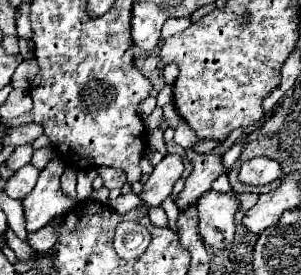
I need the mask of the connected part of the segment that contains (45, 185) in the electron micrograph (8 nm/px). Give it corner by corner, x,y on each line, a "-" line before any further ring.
59,158
51,160
47,168
39,174
39,180
33,192
23,200
29,232
43,228
53,216
63,216
77,204
61,190
59,178
63,174
63,168
65,166
63,162
59,162

